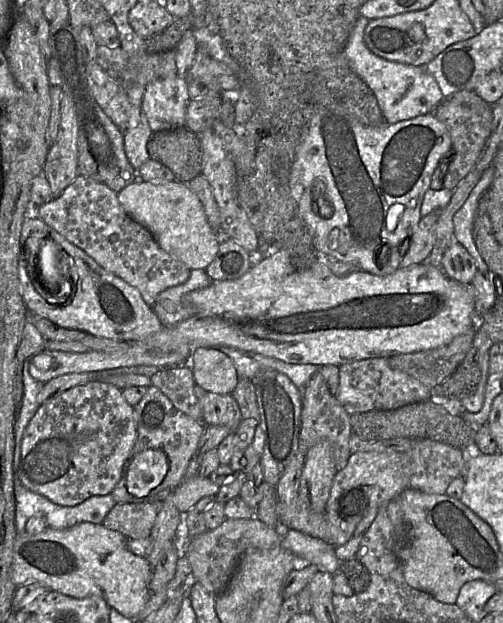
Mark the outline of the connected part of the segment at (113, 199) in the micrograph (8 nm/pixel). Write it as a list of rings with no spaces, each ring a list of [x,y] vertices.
[[[79,174],[60,196],[37,208],[37,218],[136,288],[150,307],[162,291],[189,278],[191,270],[161,249],[150,231],[123,210],[118,193],[92,178]]]

